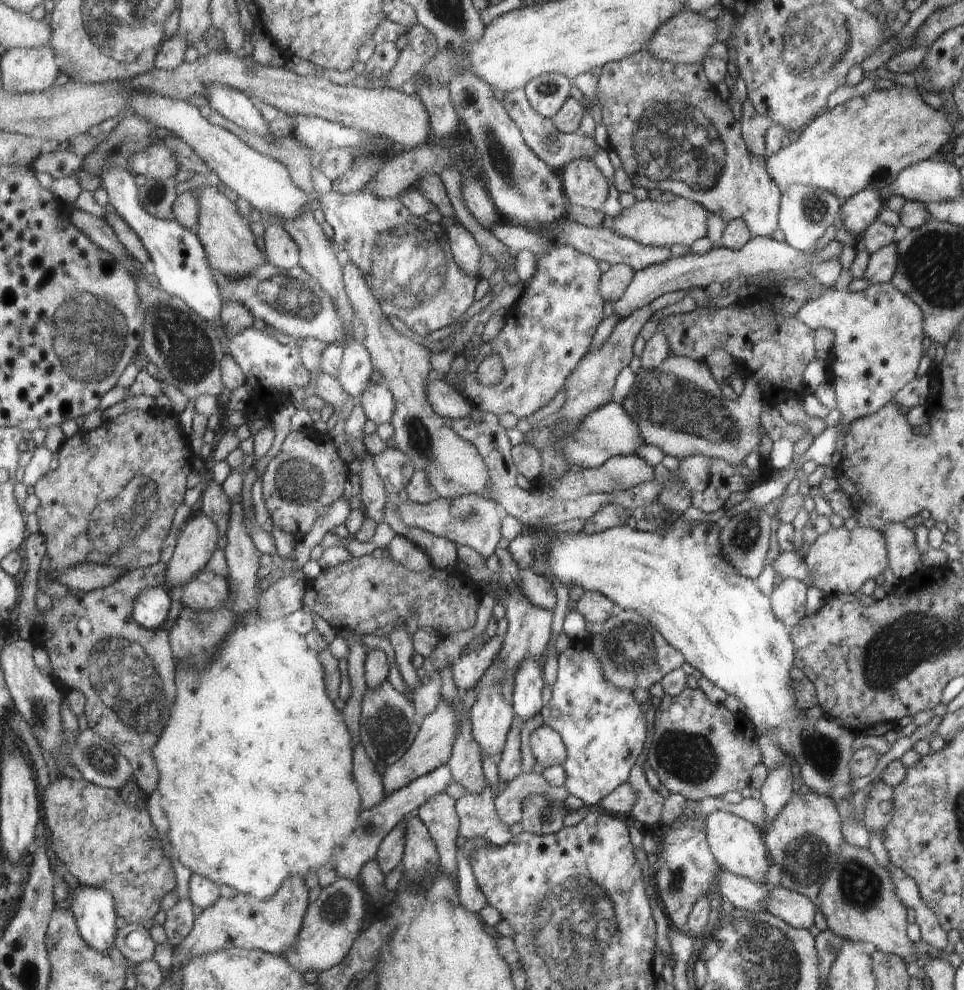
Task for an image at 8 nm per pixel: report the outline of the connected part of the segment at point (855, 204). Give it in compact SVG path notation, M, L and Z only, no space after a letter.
M866 189L858 192L852 199L846 200L843 223L848 232L862 236L866 226L870 227L881 216L880 208L885 207L884 195L876 190Z

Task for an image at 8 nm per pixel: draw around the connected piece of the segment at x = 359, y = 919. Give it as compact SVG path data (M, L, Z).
M338 877L336 882L330 884L328 888L324 888L320 896L310 904L298 948L292 948L290 952L282 954L293 966L298 968L298 972L305 974L309 970L316 970L316 972L322 973L345 961L345 957L349 955L357 937L364 930L362 926L365 902L360 886L358 880Z

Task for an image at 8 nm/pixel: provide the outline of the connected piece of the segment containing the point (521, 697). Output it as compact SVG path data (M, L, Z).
M542 658L526 660L513 678L513 712L518 718L522 718L522 724L526 724L526 720L532 720L532 716L536 718L542 710L544 682L542 682L541 663Z

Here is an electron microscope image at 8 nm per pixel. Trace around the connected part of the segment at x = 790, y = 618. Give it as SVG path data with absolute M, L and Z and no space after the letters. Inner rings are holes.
M784 578L770 594L777 620L790 631L805 617L808 587L796 578Z

